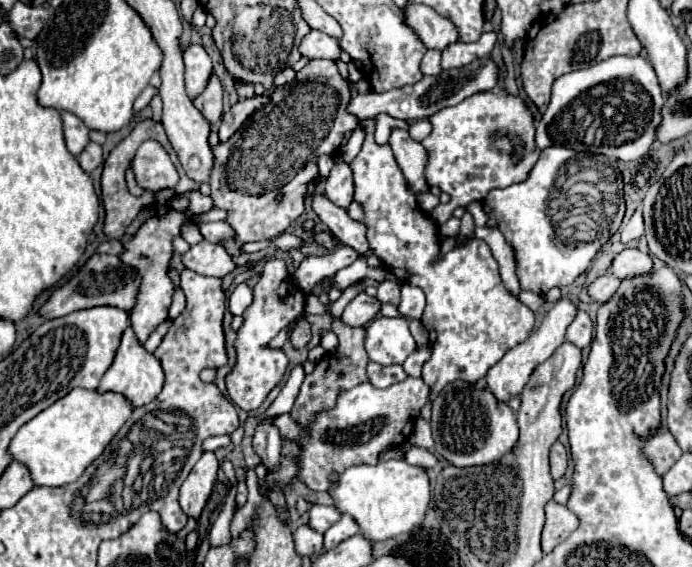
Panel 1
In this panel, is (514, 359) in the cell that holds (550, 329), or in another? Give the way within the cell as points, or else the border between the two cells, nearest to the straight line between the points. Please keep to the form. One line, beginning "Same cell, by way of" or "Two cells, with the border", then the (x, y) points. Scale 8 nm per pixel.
Same cell, by way of (529, 357)

